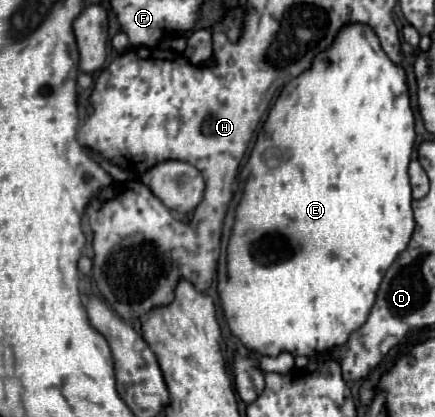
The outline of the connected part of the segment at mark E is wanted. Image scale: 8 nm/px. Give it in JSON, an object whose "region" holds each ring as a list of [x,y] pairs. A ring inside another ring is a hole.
{"region":[[[349,23],[343,29],[339,29],[333,43],[317,53],[313,57],[313,63],[307,71],[291,79],[283,91],[279,93],[275,105],[271,107],[267,121],[263,125],[265,131],[271,131],[271,139],[259,139],[255,143],[253,153],[253,179],[245,179],[243,197],[237,205],[235,215],[235,227],[227,245],[227,281],[219,283],[219,297],[223,303],[223,313],[227,317],[227,325],[231,333],[251,351],[259,355],[279,355],[281,351],[287,351],[291,355],[317,355],[325,353],[331,347],[347,343],[349,335],[359,329],[367,315],[369,307],[373,307],[373,299],[377,293],[377,287],[385,275],[385,271],[391,267],[393,259],[407,247],[411,233],[415,229],[413,211],[411,211],[411,185],[409,185],[409,161],[415,145],[415,115],[409,101],[409,87],[405,79],[405,69],[397,63],[393,63],[387,53],[381,49],[377,33],[363,23]],[[271,151],[281,151],[281,163],[275,167],[267,165],[271,159]]]}

